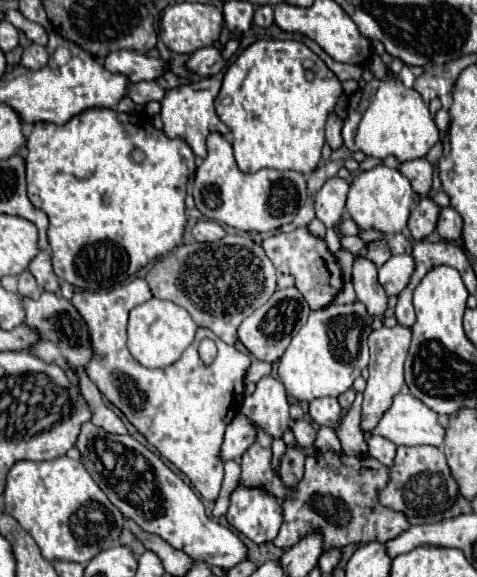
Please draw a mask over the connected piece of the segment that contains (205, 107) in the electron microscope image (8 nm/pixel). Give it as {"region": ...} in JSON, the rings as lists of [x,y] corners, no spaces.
{"region":[[[220,75],[206,77],[206,79],[200,79],[196,83],[182,85],[180,89],[166,91],[166,97],[162,101],[160,117],[162,117],[162,123],[164,123],[164,133],[168,137],[184,139],[190,145],[190,149],[194,151],[194,155],[200,157],[200,159],[206,157],[206,137],[210,133],[214,133],[214,131],[218,131],[222,135],[230,133],[230,129],[222,121],[218,121],[218,115],[214,111],[214,99],[216,99],[216,95],[220,91],[220,85],[222,85]]]}

